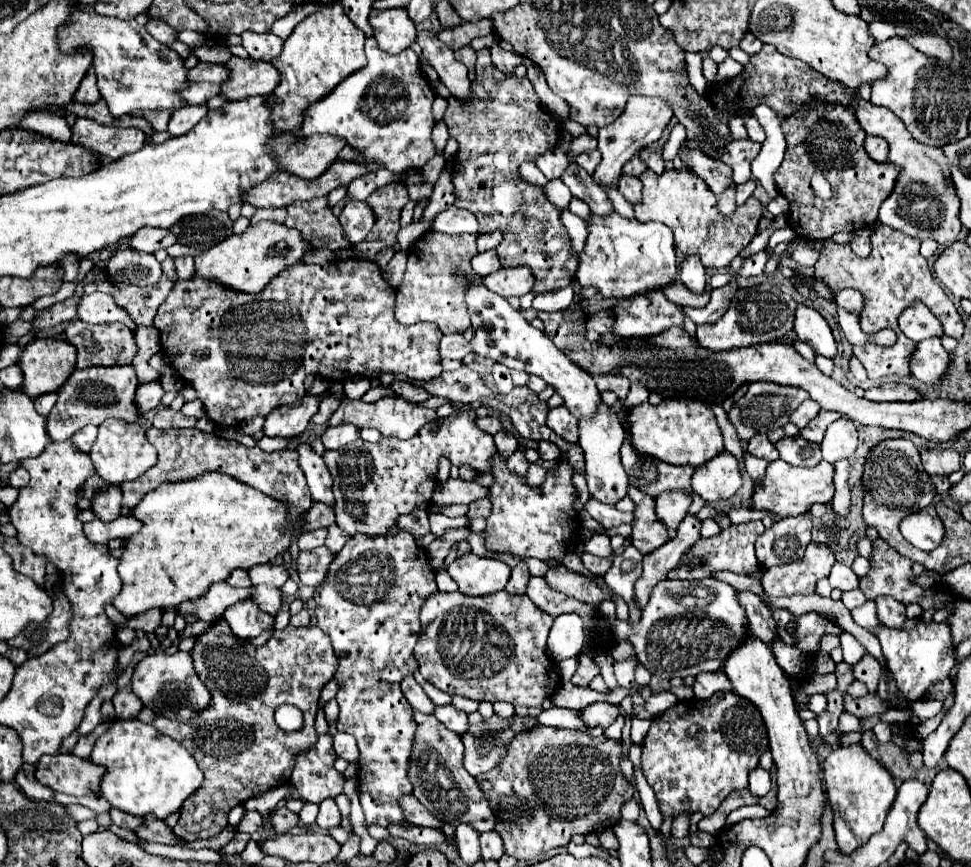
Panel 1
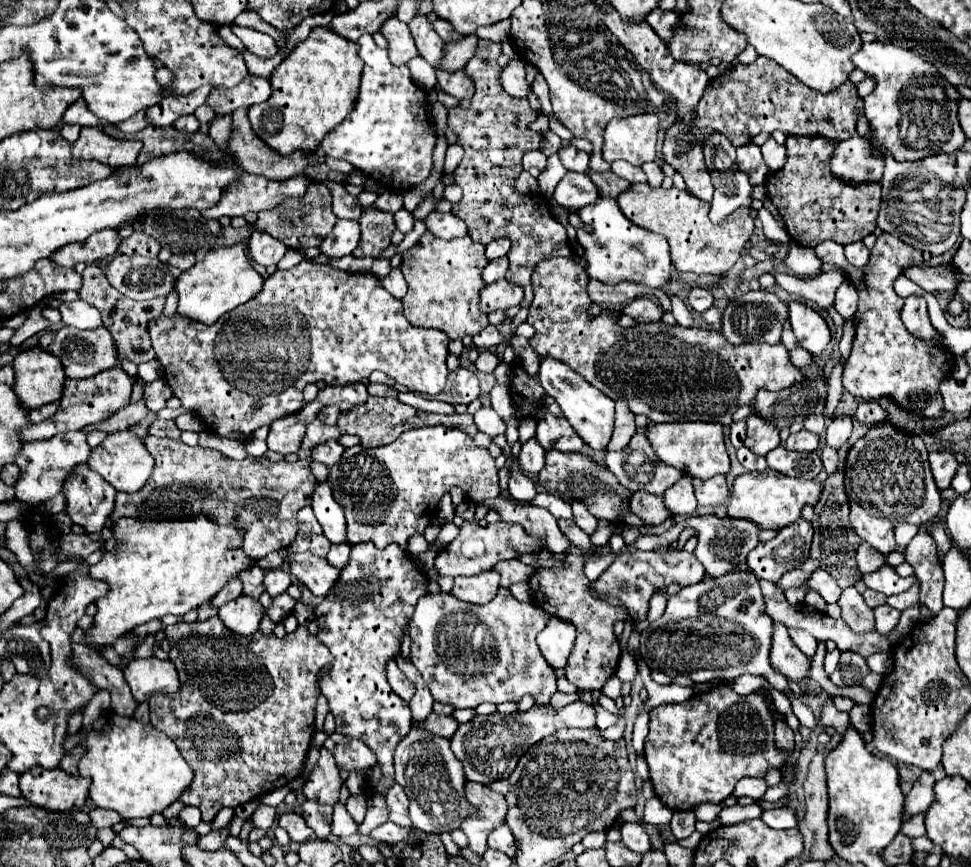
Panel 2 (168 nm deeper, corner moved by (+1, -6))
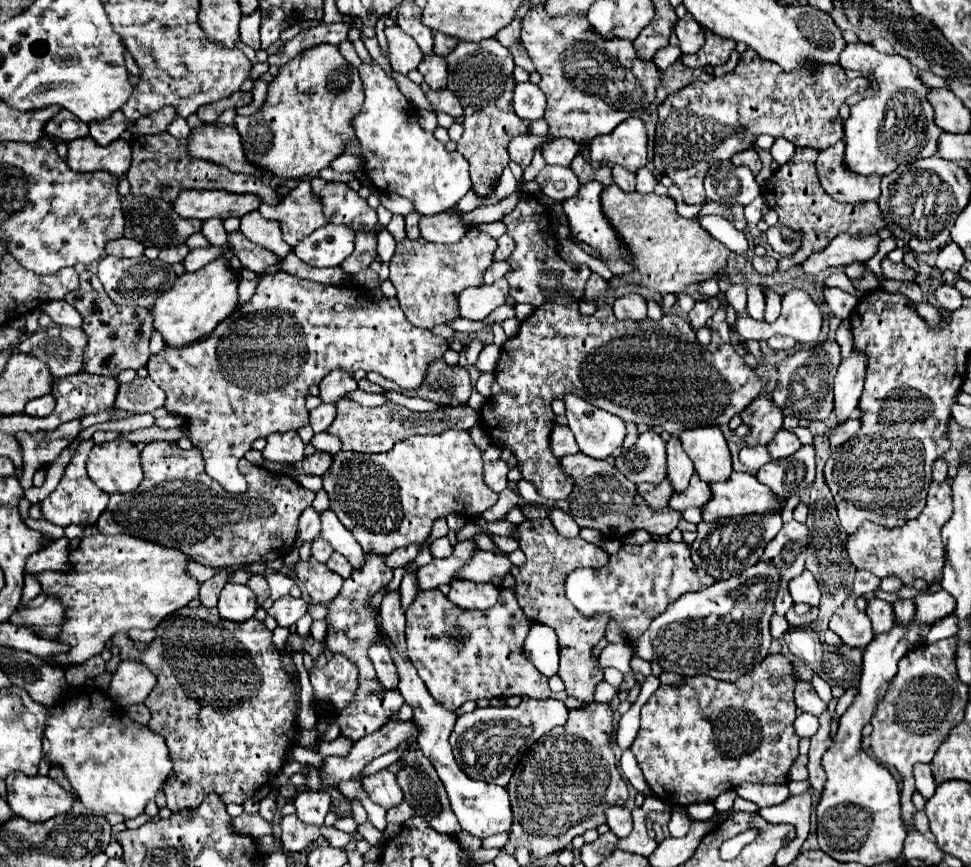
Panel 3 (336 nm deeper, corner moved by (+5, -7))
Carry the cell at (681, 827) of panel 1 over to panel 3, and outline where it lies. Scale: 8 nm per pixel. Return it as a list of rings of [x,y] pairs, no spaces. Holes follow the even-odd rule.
[[[680,806],[674,808],[674,810],[672,810],[672,820],[668,822],[670,836],[674,836],[674,838],[682,838],[682,836],[686,836],[690,824],[692,824],[692,820],[690,820],[686,808],[680,808]]]

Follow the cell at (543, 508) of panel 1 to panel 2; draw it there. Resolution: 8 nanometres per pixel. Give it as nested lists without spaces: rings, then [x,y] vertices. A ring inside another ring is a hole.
[[[498,521],[486,527],[480,527],[476,523],[464,523],[460,527],[460,535],[436,557],[434,567],[442,575],[450,575],[450,577],[466,575],[468,577],[468,575],[478,575],[482,571],[488,571],[500,561],[516,559],[518,555],[536,553],[540,549],[544,549],[544,541],[536,541],[534,537],[528,537],[526,529],[520,529],[520,525],[512,525],[506,521]]]

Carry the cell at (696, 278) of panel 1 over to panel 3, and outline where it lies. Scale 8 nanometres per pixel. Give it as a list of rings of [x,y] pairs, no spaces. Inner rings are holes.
[[[706,298],[706,300],[696,302],[696,306],[692,308],[692,312],[688,314],[688,316],[690,316],[690,326],[692,326],[694,330],[702,328],[702,326],[706,324],[706,320],[712,318],[712,314],[716,312],[718,306],[720,306],[718,298]]]

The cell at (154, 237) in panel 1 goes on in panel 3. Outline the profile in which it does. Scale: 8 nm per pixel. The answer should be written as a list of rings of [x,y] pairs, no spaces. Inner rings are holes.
[[[116,238],[112,242],[108,242],[108,246],[104,248],[106,254],[118,256],[118,258],[138,258],[144,252],[144,246],[136,240],[128,240],[128,238]]]

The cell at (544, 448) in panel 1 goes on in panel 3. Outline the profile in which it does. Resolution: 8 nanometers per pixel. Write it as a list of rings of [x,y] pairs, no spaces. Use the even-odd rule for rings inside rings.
[[[578,452],[578,454],[566,456],[564,460],[560,460],[560,464],[562,464],[564,470],[568,470],[568,474],[576,482],[574,492],[570,494],[570,498],[560,500],[560,502],[548,502],[546,498],[542,498],[536,492],[536,488],[528,480],[520,480],[516,486],[518,486],[518,494],[522,496],[522,500],[526,504],[560,508],[566,514],[570,514],[580,528],[594,528],[602,536],[616,538],[616,540],[624,538],[626,534],[630,534],[636,528],[644,528],[648,532],[668,536],[678,526],[680,512],[674,512],[672,508],[648,510],[648,504],[644,502],[644,498],[640,498],[640,494],[636,496],[636,490],[638,490],[636,484],[630,482],[628,478],[624,478],[624,474],[620,474],[616,470],[612,460],[594,460],[594,458]]]

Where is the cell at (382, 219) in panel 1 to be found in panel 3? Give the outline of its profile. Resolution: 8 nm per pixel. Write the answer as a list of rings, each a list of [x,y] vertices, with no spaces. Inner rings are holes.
[[[358,232],[354,242],[354,252],[342,262],[342,270],[350,276],[358,274],[360,270],[366,270],[372,260],[376,260],[376,234]]]

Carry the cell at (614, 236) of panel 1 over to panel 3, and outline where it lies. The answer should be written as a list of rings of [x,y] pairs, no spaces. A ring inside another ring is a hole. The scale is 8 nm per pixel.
[[[596,180],[580,184],[580,190],[572,198],[562,202],[562,208],[570,222],[572,234],[580,242],[596,248],[604,258],[624,260],[626,250],[622,246],[622,240],[612,230],[600,208],[602,188],[604,186]]]

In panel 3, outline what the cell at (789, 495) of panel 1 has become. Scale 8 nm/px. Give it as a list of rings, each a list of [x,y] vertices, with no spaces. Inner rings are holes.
[[[732,472],[728,480],[710,484],[710,490],[712,500],[702,508],[704,522],[714,522],[728,516],[764,514],[782,506],[770,488],[760,484],[758,478],[748,472]]]

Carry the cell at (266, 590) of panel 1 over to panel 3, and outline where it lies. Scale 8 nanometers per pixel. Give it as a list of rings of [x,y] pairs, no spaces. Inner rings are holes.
[[[284,596],[276,600],[274,606],[268,610],[268,614],[276,618],[278,626],[284,626],[284,628],[294,626],[306,612],[308,612],[308,602],[292,596]]]

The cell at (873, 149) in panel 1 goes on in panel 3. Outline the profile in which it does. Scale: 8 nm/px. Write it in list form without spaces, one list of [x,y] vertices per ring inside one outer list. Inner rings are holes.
[[[836,142],[828,146],[828,150],[820,150],[816,160],[818,178],[826,194],[830,194],[838,202],[846,204],[862,204],[862,202],[878,202],[880,198],[880,176],[860,176],[852,174],[844,168],[844,142]]]

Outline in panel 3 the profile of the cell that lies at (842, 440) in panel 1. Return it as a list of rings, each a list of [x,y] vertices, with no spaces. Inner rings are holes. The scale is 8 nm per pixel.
[[[852,350],[852,354],[840,362],[836,378],[834,378],[834,412],[838,416],[838,424],[850,418],[850,412],[856,408],[864,376],[866,376],[868,356],[864,352]]]

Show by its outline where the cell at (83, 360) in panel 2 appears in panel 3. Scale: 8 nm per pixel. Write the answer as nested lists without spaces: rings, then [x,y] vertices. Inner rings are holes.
[[[50,326],[46,330],[36,330],[32,336],[20,340],[18,350],[22,354],[32,354],[48,364],[54,378],[64,378],[82,370],[86,342],[88,338],[82,328]]]

